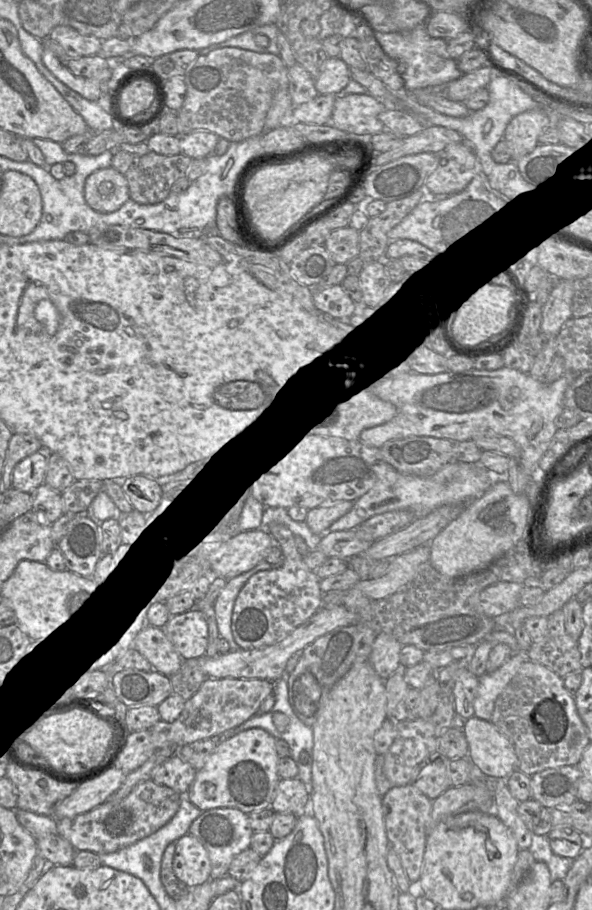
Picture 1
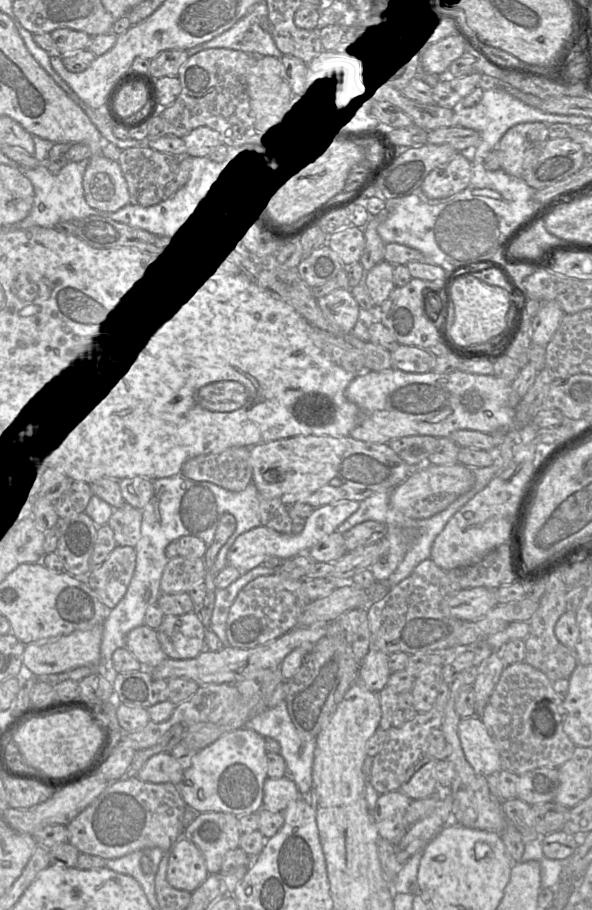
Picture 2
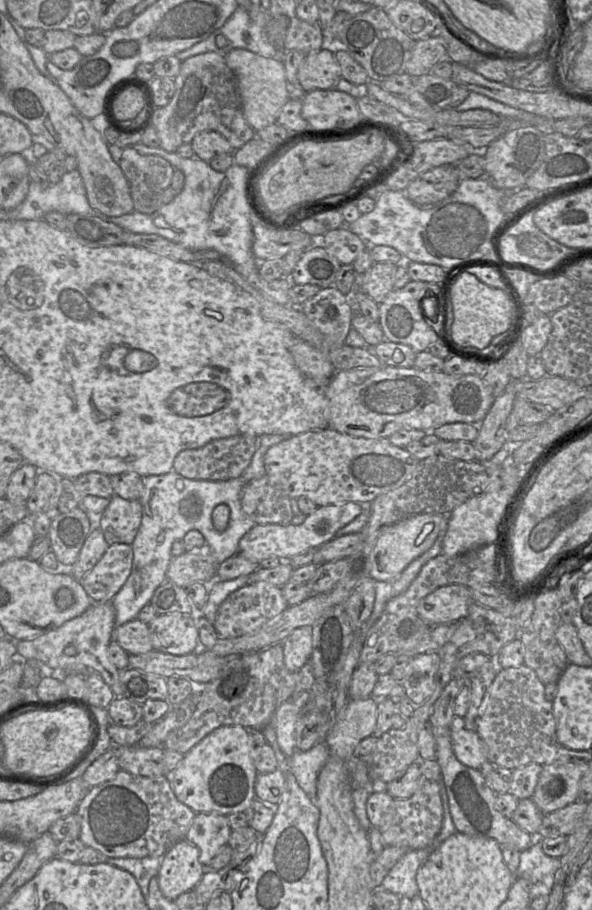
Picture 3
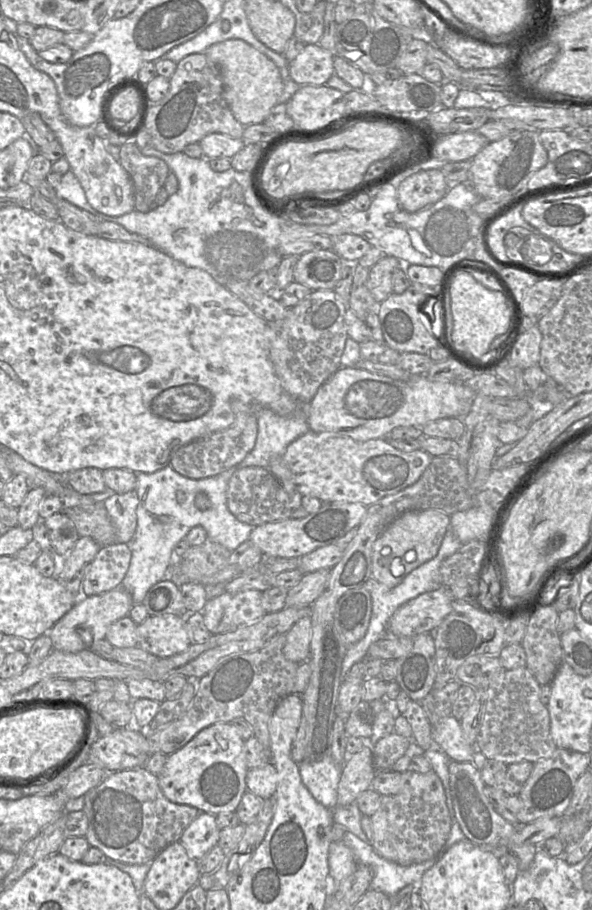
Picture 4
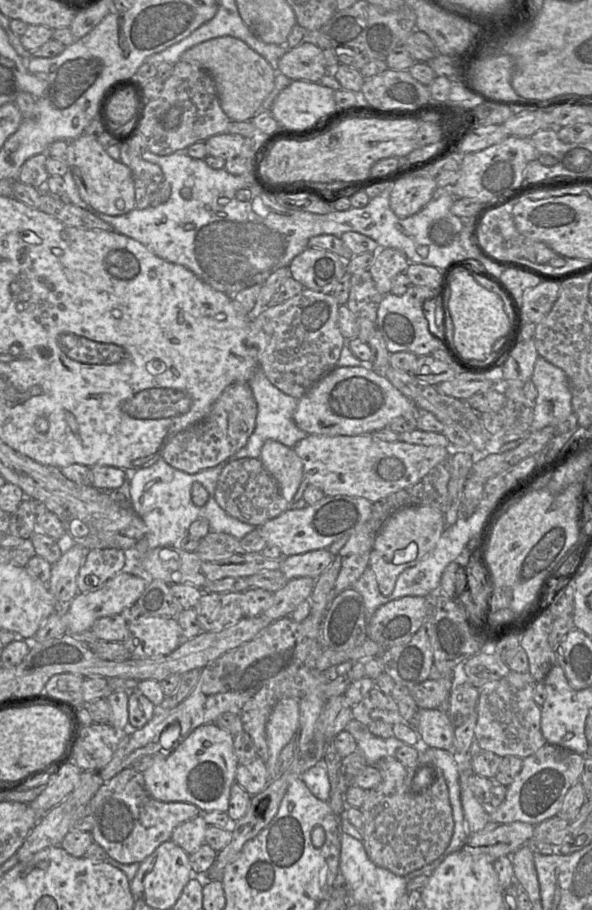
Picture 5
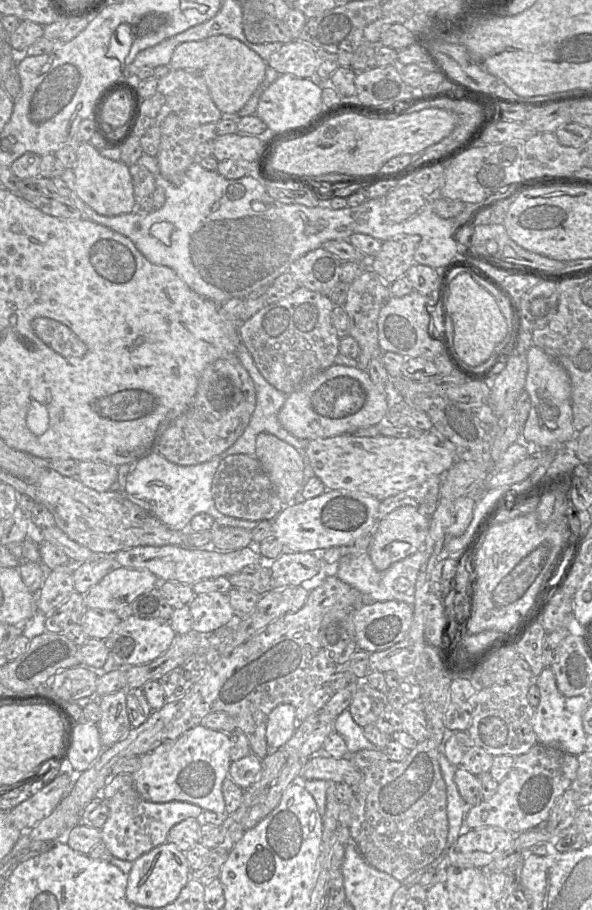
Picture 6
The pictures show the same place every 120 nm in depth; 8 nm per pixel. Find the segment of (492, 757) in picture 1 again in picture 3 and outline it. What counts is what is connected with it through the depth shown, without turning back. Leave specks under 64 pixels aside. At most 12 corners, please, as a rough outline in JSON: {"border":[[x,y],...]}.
{"border":[[454,716],[451,741],[456,758],[480,769],[488,761],[485,743]]}

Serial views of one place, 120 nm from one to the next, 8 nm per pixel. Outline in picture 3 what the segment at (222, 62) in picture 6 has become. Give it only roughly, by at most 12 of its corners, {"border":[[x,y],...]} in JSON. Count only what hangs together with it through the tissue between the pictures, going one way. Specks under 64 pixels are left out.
{"border":[[242,48],[224,58],[255,132],[289,100],[281,59]]}

